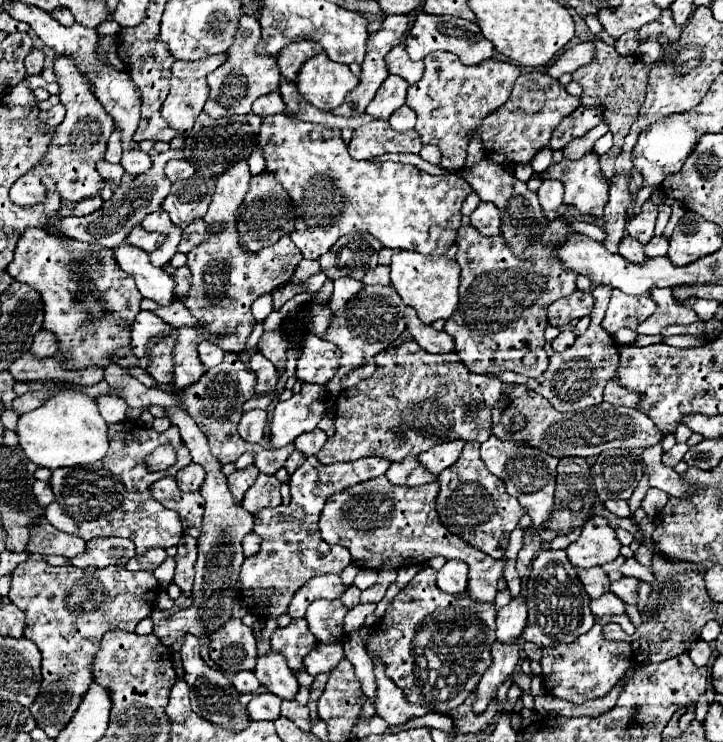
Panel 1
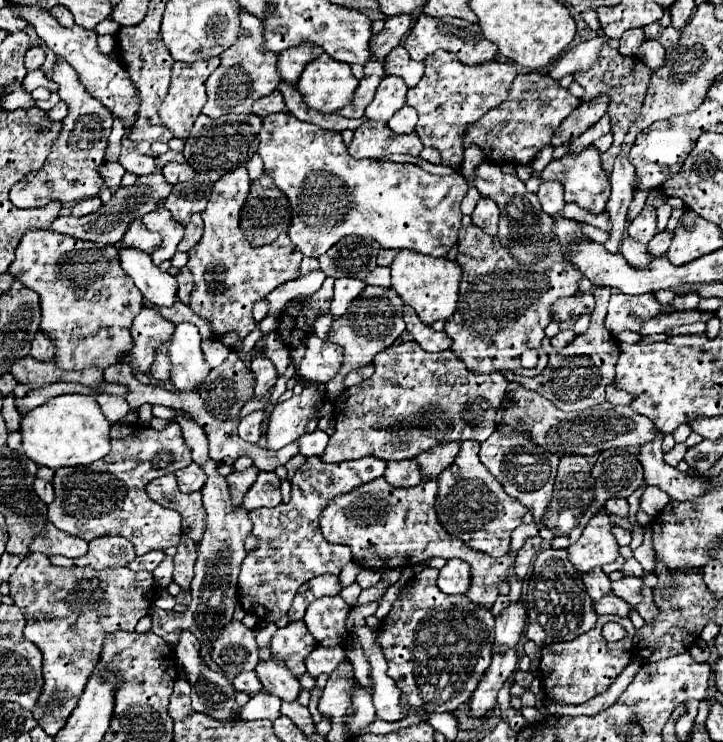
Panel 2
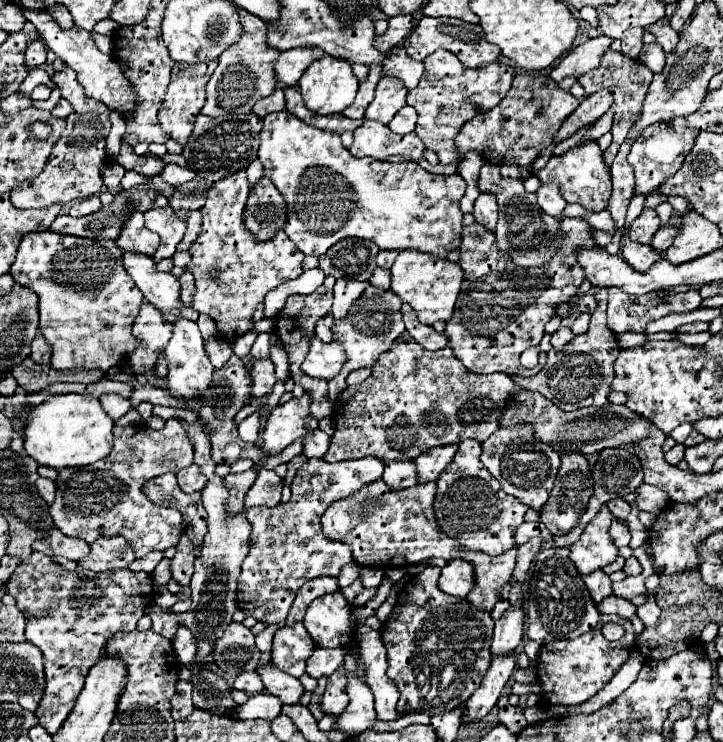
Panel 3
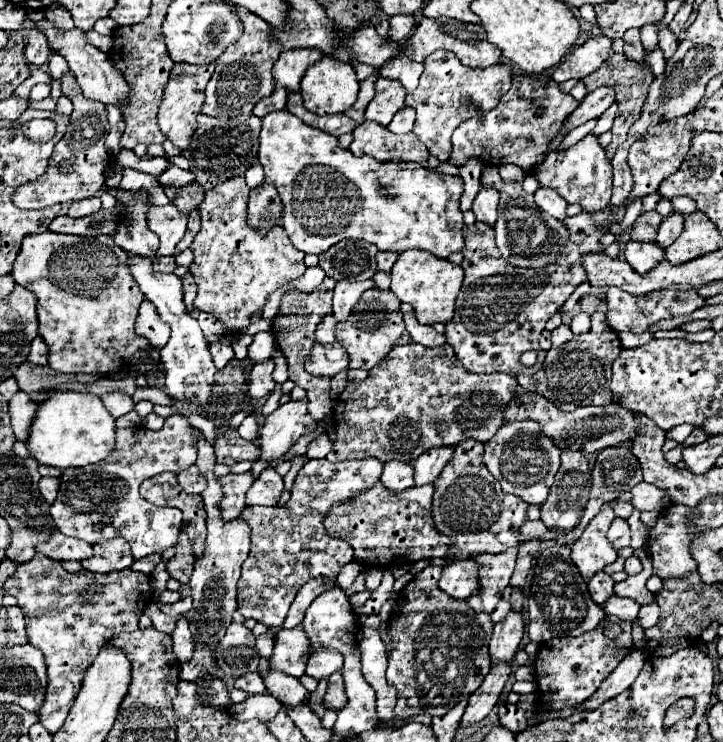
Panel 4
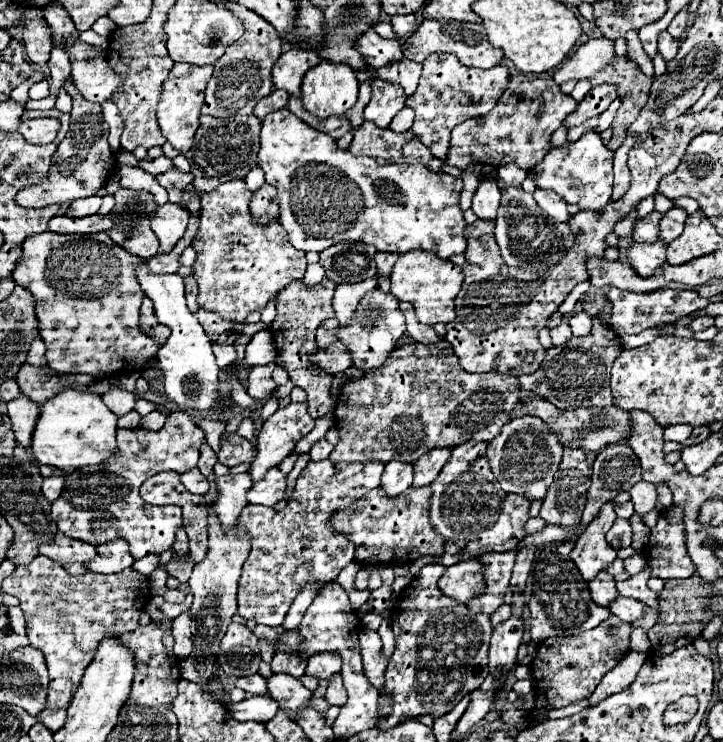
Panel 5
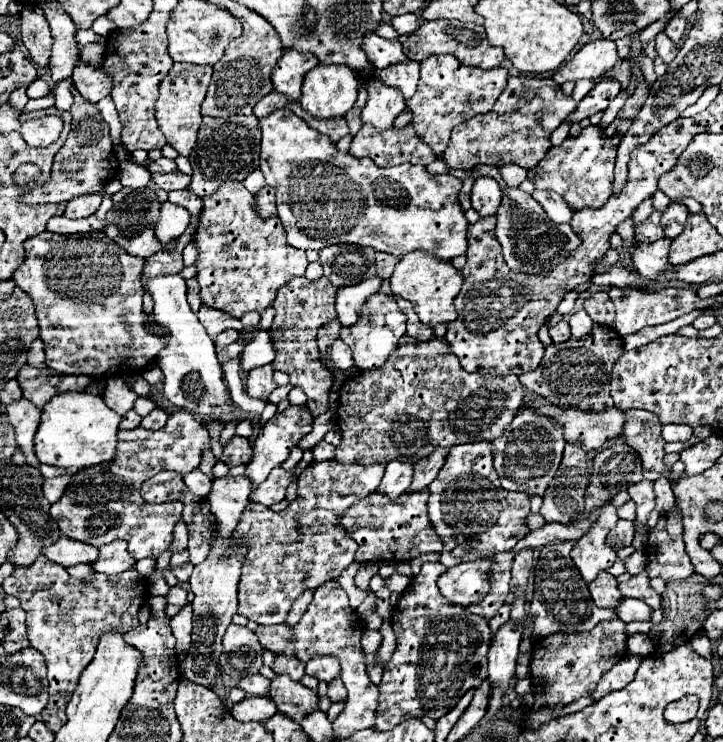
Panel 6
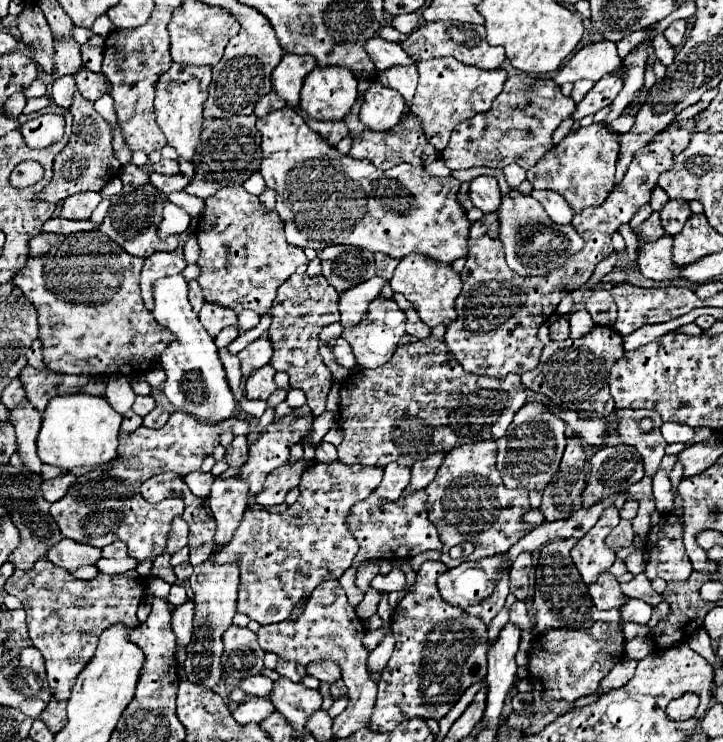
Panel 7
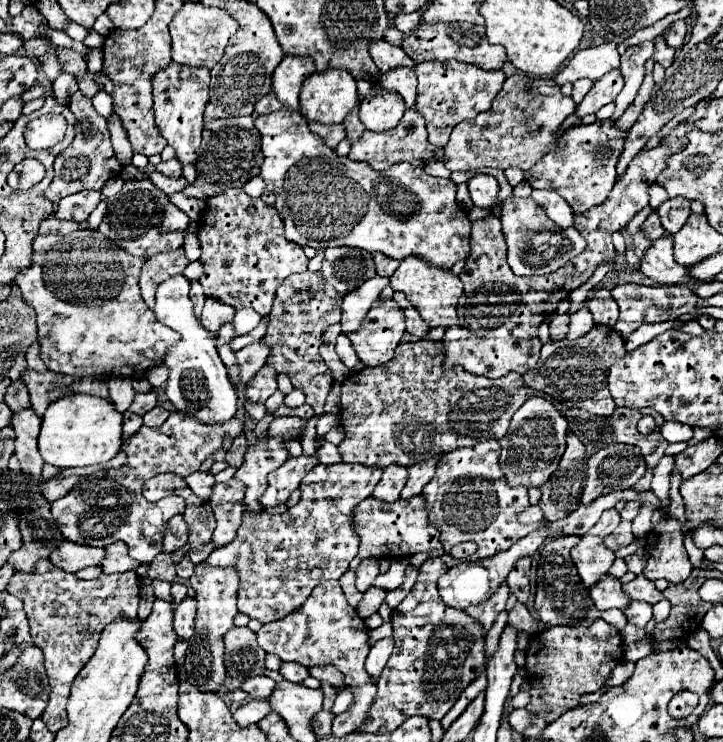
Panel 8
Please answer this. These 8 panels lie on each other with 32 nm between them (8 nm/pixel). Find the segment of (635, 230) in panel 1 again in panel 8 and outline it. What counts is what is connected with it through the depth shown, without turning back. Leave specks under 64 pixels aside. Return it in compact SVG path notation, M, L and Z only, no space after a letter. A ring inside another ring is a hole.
M652 212L652 214L646 218L646 222L642 224L642 232L644 232L650 240L658 240L658 238L664 236L664 228L662 228L660 218L658 218L656 212Z

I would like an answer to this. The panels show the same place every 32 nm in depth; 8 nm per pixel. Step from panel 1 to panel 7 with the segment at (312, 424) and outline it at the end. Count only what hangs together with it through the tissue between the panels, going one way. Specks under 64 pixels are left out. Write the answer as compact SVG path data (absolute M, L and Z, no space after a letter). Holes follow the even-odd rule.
M288 414L288 416L276 418L276 420L258 436L258 440L250 446L248 462L242 466L242 472L240 472L240 478L250 484L250 494L248 494L250 504L254 504L254 496L262 490L262 484L264 484L268 472L272 472L272 470L278 468L280 464L286 464L286 462L288 462L288 456L290 456L290 446L296 444L296 442L300 442L310 430L312 430L312 416L294 416L294 414Z

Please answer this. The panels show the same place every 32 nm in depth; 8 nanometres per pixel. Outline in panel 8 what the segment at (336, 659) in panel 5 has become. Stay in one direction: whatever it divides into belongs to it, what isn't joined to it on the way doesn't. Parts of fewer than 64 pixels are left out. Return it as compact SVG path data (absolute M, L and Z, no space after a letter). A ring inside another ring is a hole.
M324 666L324 668L308 668L310 676L318 678L320 682L328 682L334 688L342 688L344 686L344 676L340 670L332 668L332 666Z

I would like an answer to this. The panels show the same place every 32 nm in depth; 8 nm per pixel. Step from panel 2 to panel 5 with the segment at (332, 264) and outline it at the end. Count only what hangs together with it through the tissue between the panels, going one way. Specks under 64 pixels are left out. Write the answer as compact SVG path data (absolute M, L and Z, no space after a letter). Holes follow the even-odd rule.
M340 242L320 252L320 264L326 270L326 276L336 284L362 282L366 278L376 276L374 254L376 248L368 244Z

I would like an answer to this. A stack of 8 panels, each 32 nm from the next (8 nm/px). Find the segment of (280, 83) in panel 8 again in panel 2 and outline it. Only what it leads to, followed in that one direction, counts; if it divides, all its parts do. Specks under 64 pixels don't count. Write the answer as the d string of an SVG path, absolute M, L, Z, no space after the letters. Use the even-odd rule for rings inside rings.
M298 44L298 46L286 48L284 52L280 52L278 54L278 72L280 72L282 80L288 84L296 84L304 66L310 60L314 60L316 56L320 56L322 52L324 50L316 44Z

